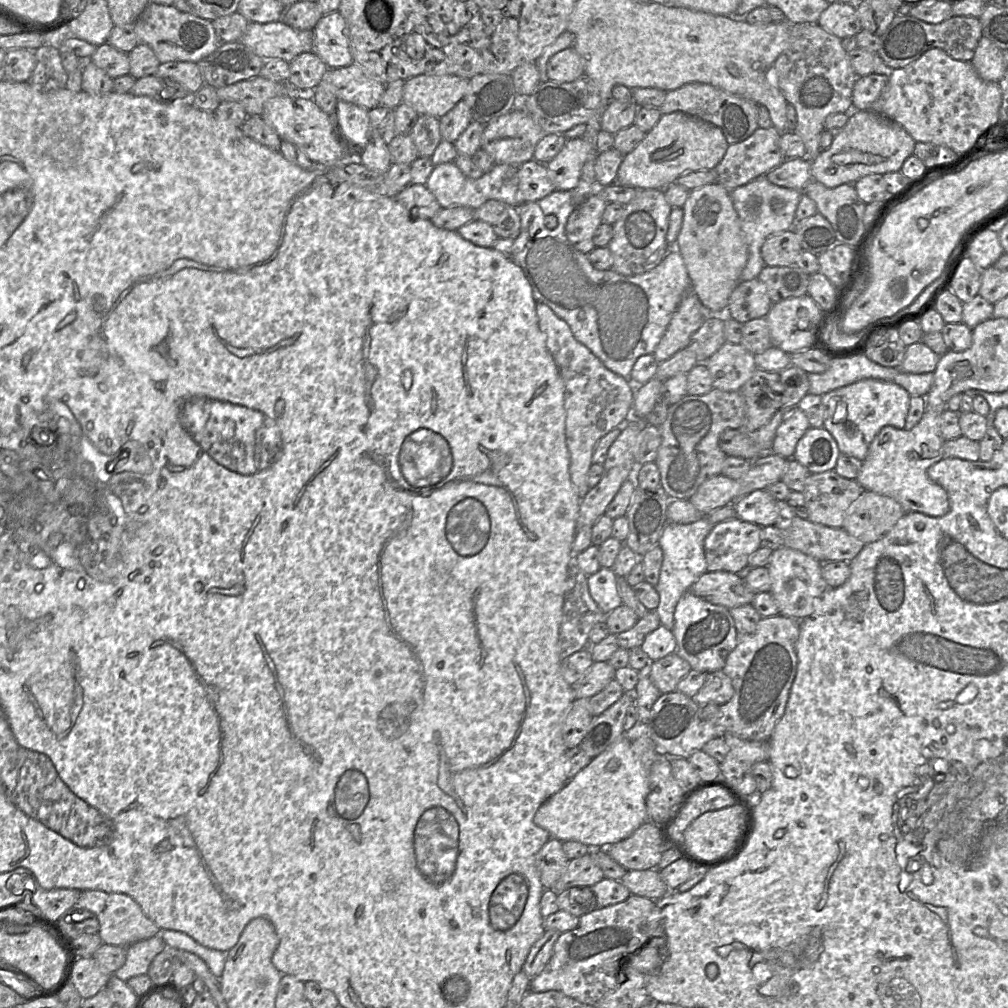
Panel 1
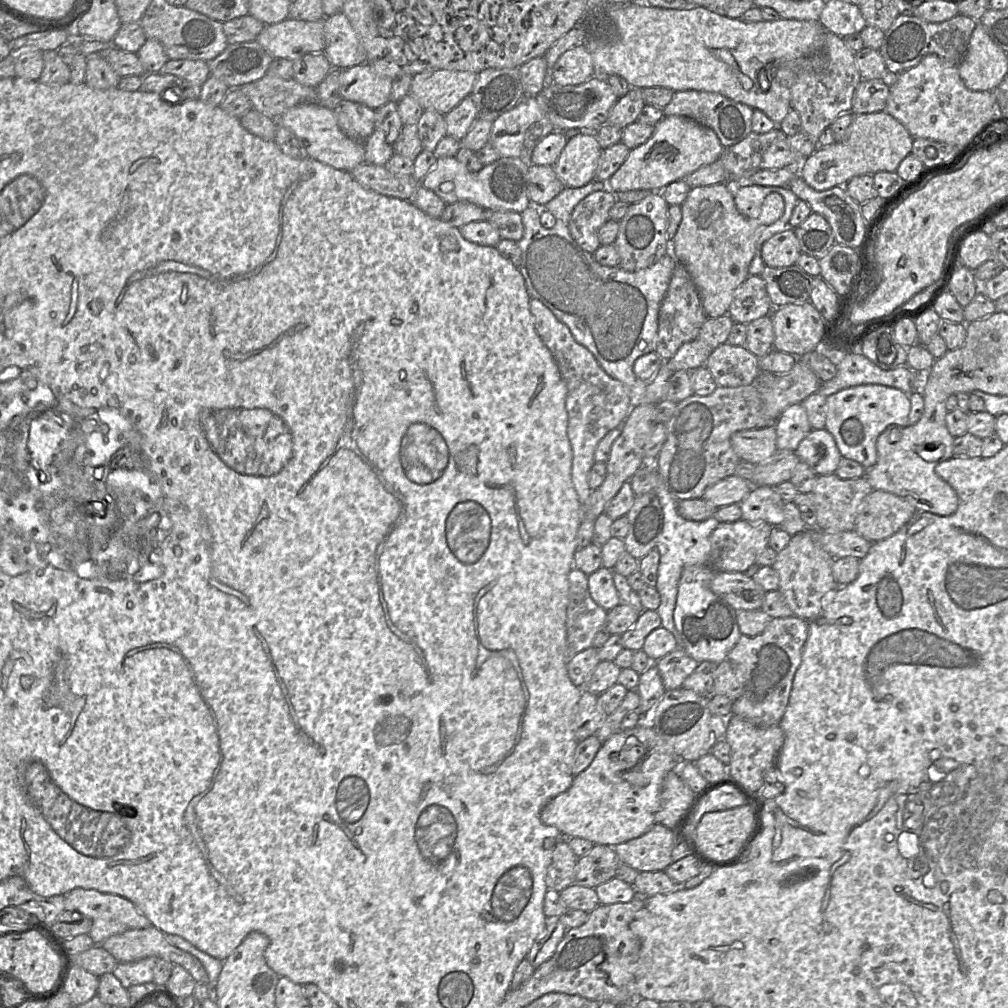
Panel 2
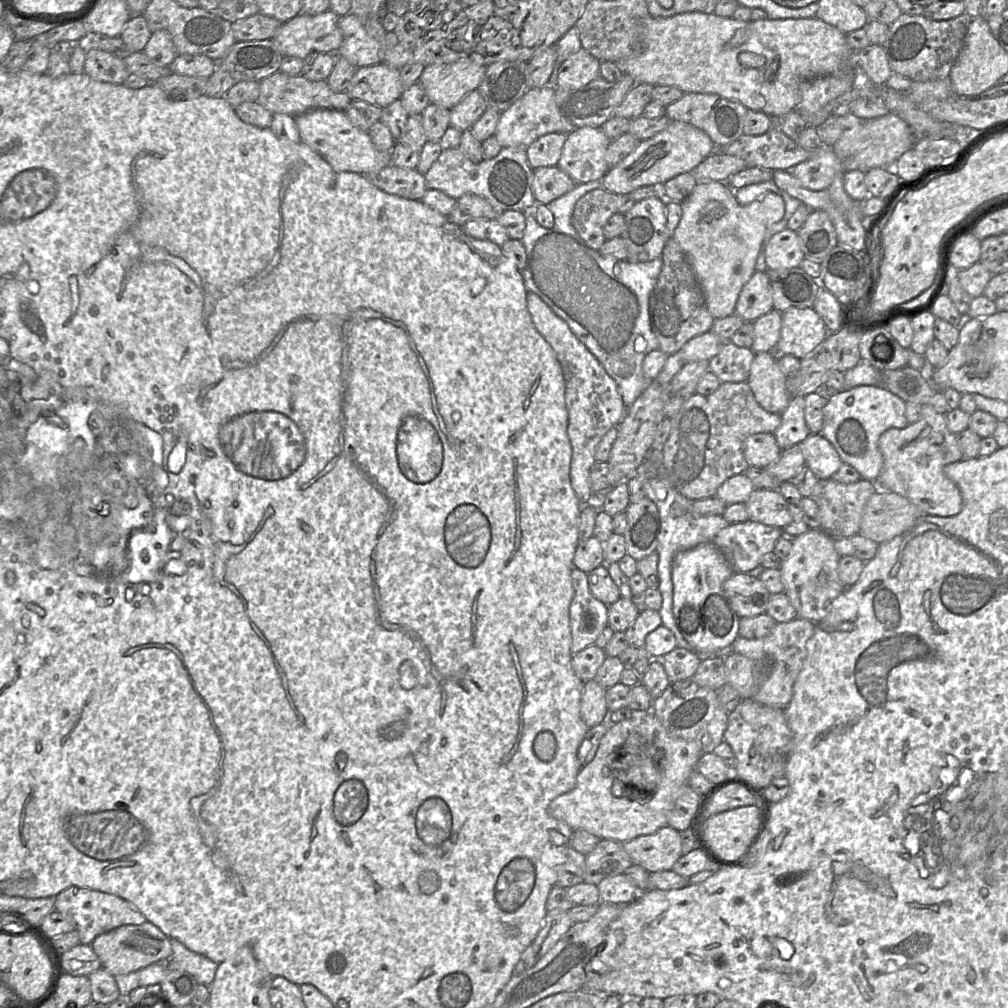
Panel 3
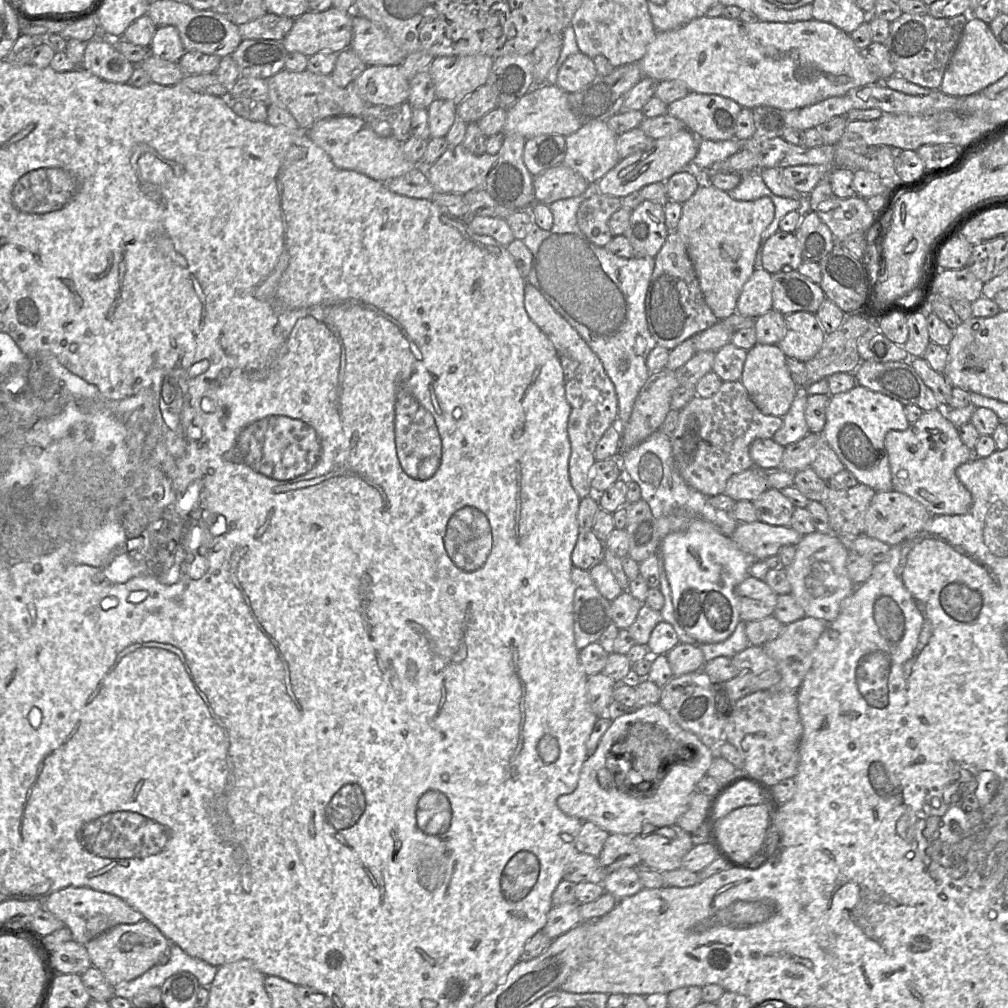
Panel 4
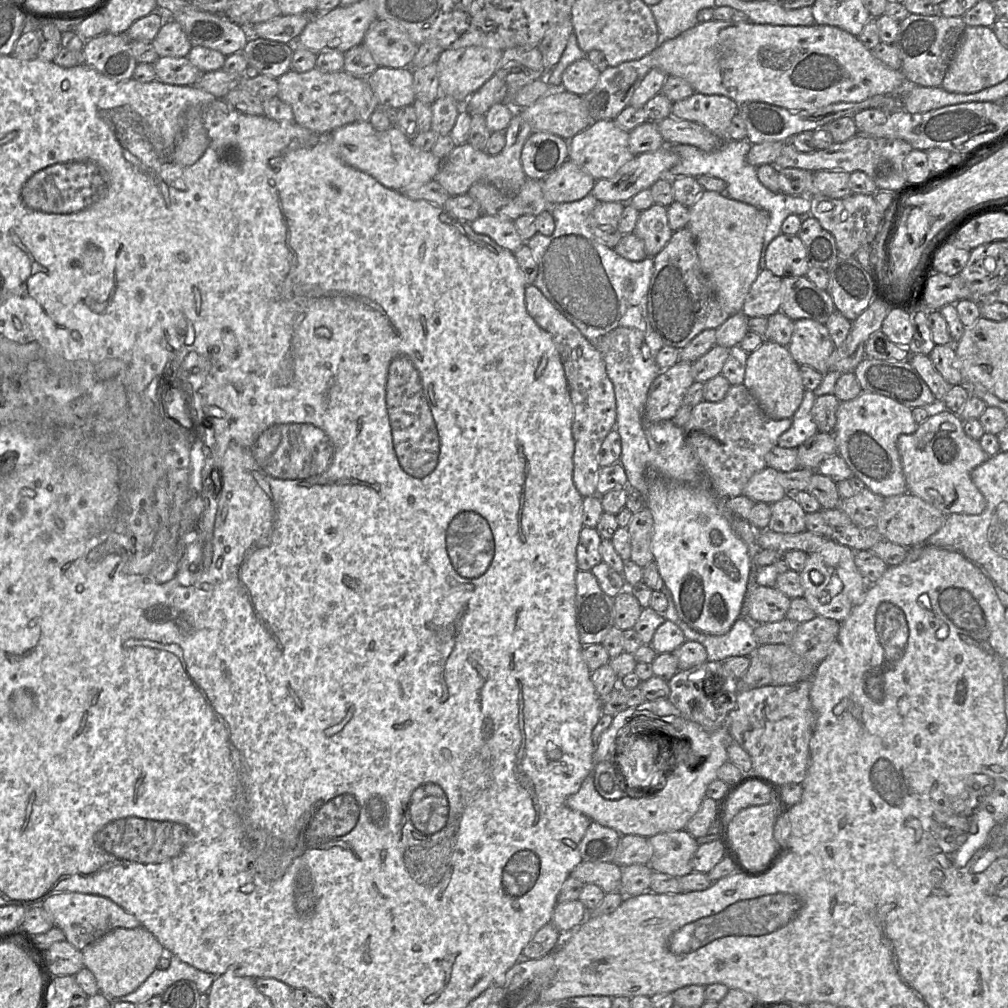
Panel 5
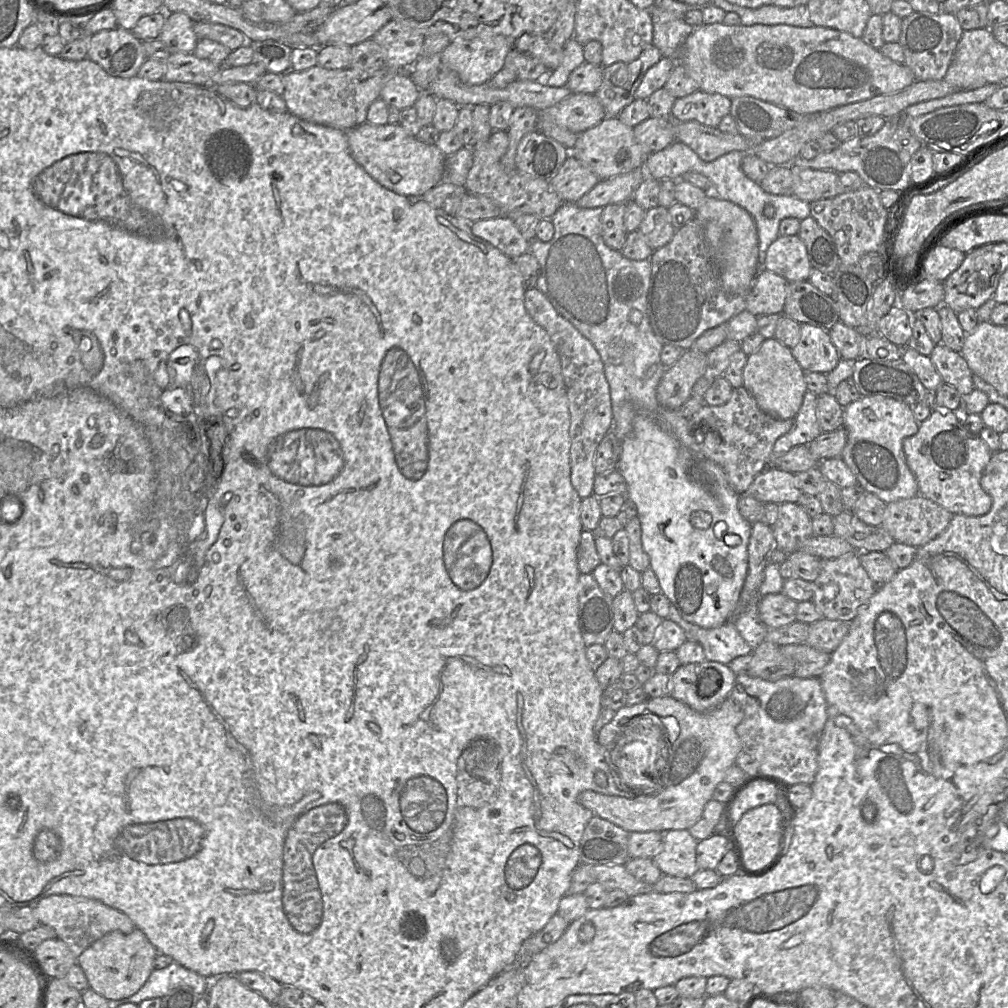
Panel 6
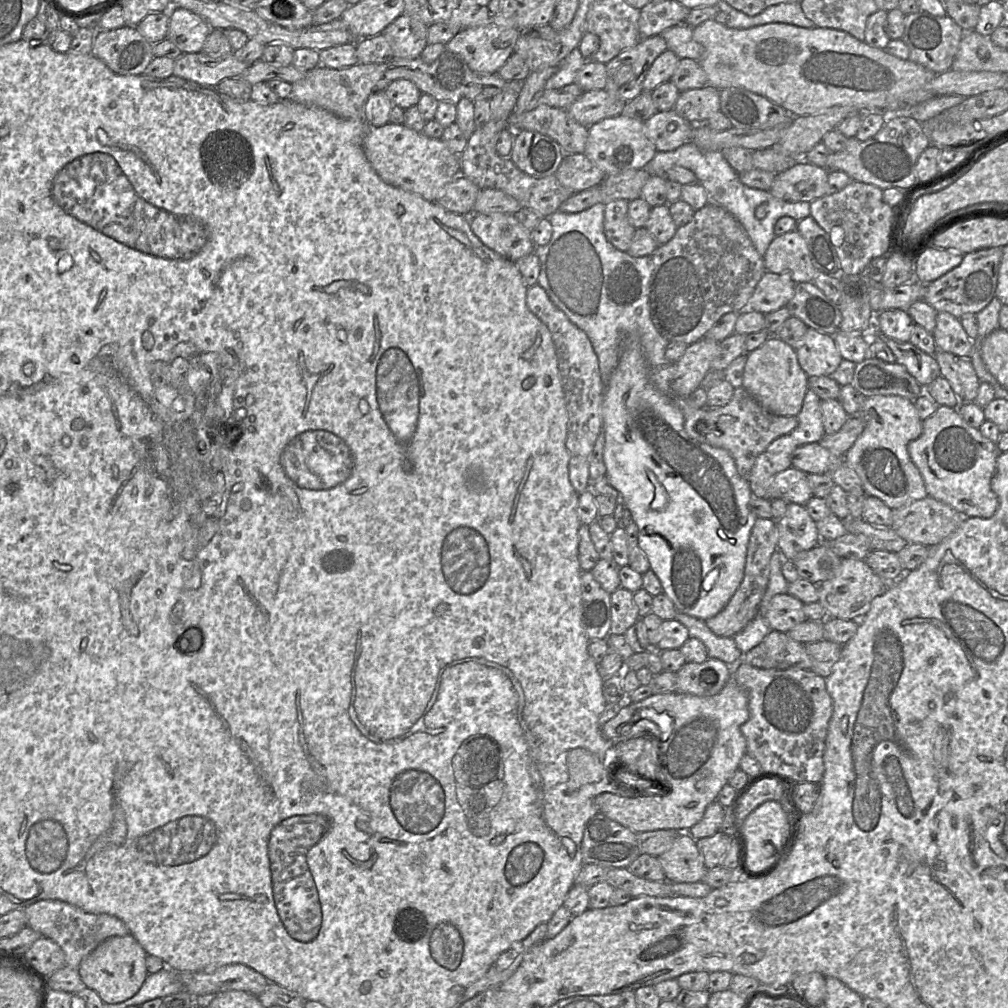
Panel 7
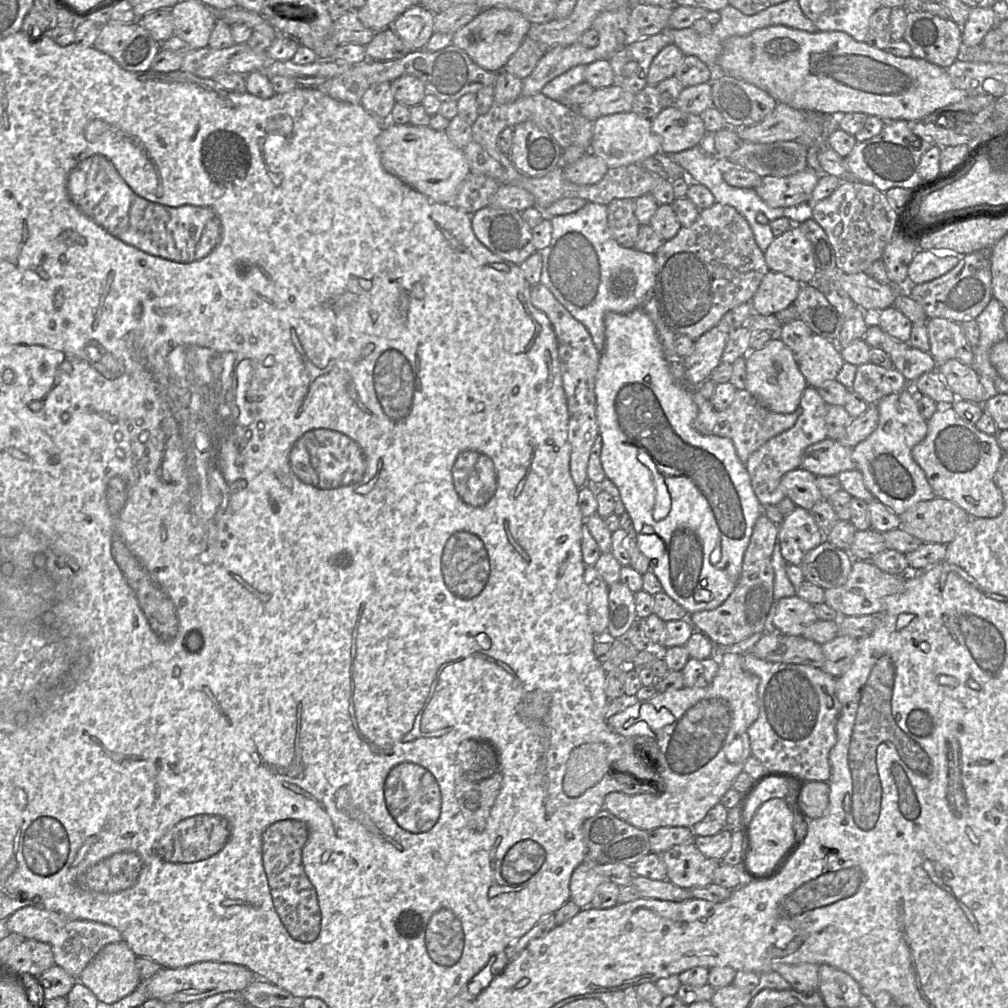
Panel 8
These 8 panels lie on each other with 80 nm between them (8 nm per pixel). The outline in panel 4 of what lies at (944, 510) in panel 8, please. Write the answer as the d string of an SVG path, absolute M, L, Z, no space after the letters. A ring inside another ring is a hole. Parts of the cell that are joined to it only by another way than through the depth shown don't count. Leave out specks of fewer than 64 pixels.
M894 489L878 491L865 515L864 534L890 546L897 545L919 533L933 516L936 515L932 515L924 505L905 493Z

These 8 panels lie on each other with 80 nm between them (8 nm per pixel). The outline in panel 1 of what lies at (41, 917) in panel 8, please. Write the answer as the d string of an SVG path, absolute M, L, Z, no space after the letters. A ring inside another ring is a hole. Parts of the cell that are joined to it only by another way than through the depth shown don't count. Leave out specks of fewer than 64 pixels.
M102 890L81 891L75 908L87 910L98 918L100 923L98 934L104 944L128 947L160 933L160 928L143 913L140 905L124 893L108 893Z

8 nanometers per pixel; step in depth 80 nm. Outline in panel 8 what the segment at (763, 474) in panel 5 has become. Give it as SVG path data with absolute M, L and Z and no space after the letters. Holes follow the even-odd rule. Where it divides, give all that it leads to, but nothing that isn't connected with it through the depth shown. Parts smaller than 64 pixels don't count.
M803 468L787 472L781 479L781 489L796 506L810 511L821 499L822 494L816 482L816 476Z

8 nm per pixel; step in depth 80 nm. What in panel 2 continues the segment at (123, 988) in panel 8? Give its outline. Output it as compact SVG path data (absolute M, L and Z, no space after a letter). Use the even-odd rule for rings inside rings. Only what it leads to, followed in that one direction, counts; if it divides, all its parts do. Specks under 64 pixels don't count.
M153 925L113 935L97 945L112 954L118 963L135 962L147 957L169 960L186 969L196 982L208 984L212 988L202 963L192 954L171 945L166 935Z

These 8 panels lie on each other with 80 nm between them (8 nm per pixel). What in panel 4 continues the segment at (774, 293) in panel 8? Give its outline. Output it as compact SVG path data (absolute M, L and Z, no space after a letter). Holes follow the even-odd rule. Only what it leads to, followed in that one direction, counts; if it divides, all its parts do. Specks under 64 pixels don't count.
M757 269L743 286L737 301L737 312L742 316L757 318L773 309L772 275Z

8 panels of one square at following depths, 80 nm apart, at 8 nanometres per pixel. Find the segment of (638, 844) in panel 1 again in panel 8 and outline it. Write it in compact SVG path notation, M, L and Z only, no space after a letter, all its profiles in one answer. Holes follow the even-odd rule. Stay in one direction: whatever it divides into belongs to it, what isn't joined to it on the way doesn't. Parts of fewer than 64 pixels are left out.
M693 842L674 845L660 856L667 869L667 880L684 889L713 883L713 873L721 863L703 855Z

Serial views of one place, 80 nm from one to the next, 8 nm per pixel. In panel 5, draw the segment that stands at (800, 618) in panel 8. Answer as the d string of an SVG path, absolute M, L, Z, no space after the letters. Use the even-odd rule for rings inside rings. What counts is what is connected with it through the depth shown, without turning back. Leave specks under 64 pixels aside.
M748 580L748 590L743 602L743 613L748 615L756 623L778 622L786 618L790 607L791 599L784 595L775 587L760 586L757 583L750 585Z

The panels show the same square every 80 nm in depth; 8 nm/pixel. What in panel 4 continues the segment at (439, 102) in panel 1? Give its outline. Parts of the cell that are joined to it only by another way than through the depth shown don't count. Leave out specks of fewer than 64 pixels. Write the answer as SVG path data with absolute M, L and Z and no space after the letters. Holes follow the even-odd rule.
M483 54L436 57L428 67L437 99L455 104L485 85L494 58Z

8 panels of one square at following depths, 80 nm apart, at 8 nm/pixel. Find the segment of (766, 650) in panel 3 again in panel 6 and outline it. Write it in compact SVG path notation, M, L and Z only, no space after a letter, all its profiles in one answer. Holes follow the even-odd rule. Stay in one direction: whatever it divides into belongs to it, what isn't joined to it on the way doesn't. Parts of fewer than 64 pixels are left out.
M822 617L809 624L809 633L805 644L816 650L832 653L840 645L848 631L849 623Z

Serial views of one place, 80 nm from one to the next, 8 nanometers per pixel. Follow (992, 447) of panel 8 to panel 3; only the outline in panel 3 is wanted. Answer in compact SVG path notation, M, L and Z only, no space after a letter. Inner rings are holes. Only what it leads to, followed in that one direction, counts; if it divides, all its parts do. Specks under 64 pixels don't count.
M923 405L921 417L906 428L890 428L879 438L879 449L883 455L883 468L877 479L881 489L896 492L914 504L924 514L942 517L955 516L963 509L963 498L959 487L945 474L944 468L963 459L957 435L952 433L946 423L946 414L939 413L931 405Z

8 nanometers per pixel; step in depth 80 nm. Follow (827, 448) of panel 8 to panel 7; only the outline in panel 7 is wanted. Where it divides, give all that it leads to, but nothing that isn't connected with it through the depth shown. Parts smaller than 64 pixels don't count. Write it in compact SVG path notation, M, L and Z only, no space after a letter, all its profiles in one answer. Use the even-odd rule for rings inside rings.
M809 443L795 449L791 467L807 474L824 474L844 463L844 456L836 456L819 443Z

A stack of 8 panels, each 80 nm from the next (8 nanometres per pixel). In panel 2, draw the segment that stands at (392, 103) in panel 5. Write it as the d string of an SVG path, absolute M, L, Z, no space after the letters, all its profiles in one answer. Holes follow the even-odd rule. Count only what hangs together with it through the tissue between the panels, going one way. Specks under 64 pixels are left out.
M368 64L342 69L339 81L344 100L361 103L373 110L390 101L393 79L376 74Z

